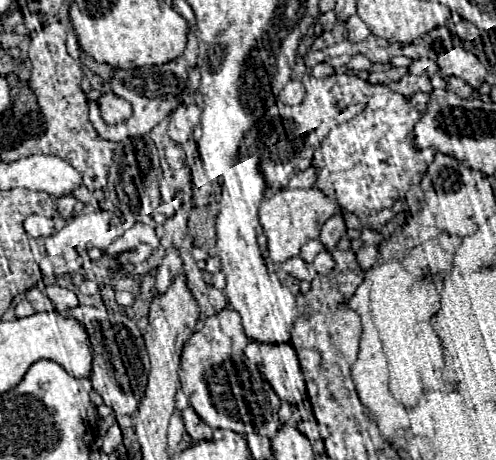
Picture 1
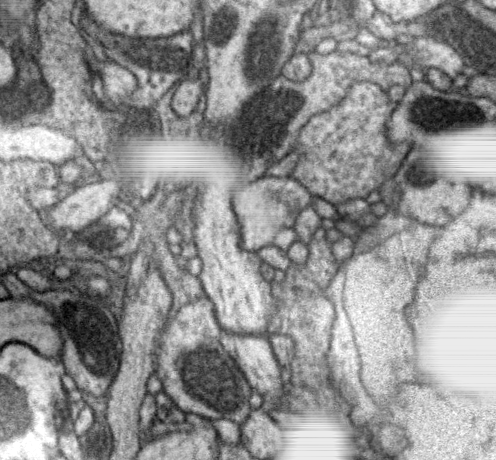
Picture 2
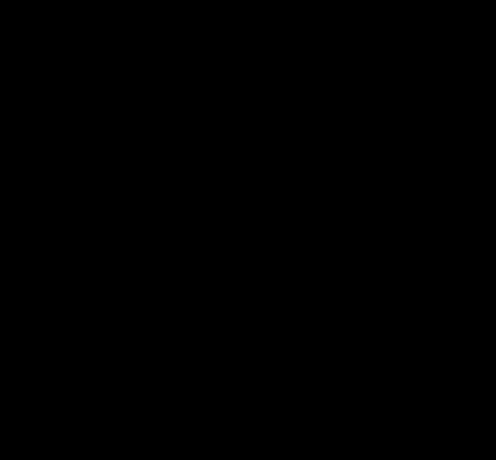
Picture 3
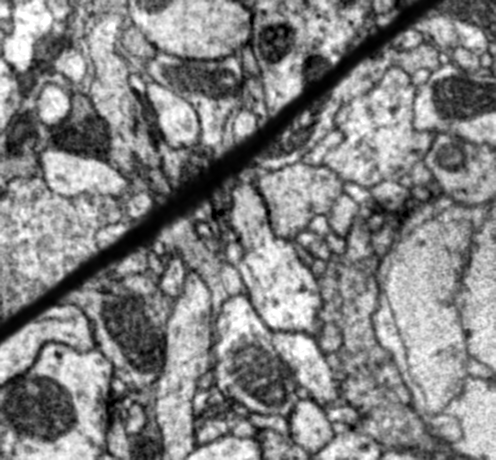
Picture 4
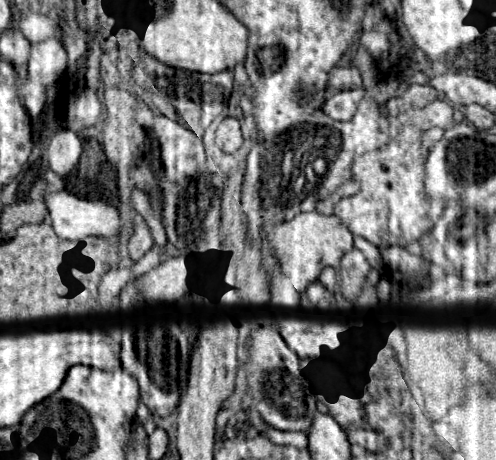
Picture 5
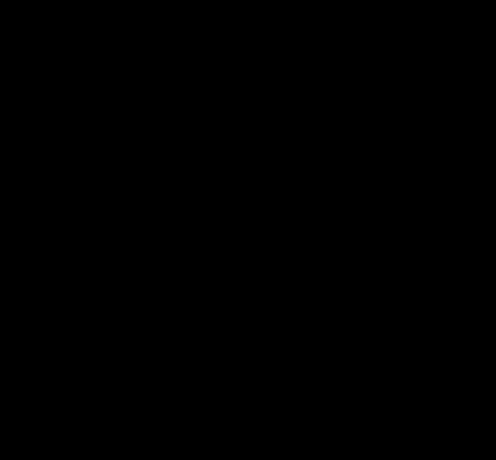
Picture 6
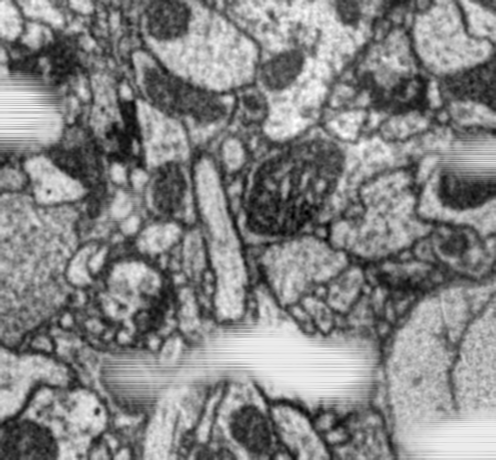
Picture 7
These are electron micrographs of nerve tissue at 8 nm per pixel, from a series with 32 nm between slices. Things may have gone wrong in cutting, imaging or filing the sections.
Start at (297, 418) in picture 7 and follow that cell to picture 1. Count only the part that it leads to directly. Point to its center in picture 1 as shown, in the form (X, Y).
(280, 364)

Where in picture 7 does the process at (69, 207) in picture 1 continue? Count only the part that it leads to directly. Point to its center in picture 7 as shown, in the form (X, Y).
(122, 205)

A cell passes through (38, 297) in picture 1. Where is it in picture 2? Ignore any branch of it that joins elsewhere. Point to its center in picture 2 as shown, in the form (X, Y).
(91, 350)

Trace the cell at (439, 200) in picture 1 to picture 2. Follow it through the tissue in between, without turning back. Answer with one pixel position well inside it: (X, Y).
(433, 193)

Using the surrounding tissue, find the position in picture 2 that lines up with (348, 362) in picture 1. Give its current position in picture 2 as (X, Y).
(320, 350)

